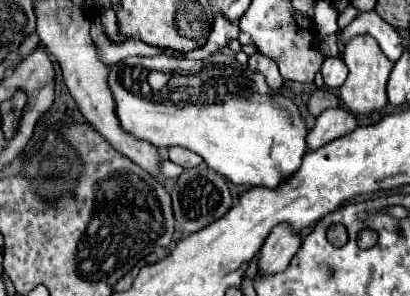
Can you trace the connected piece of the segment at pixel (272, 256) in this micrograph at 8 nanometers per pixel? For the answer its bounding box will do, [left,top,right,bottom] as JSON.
[257,224,301,276]

